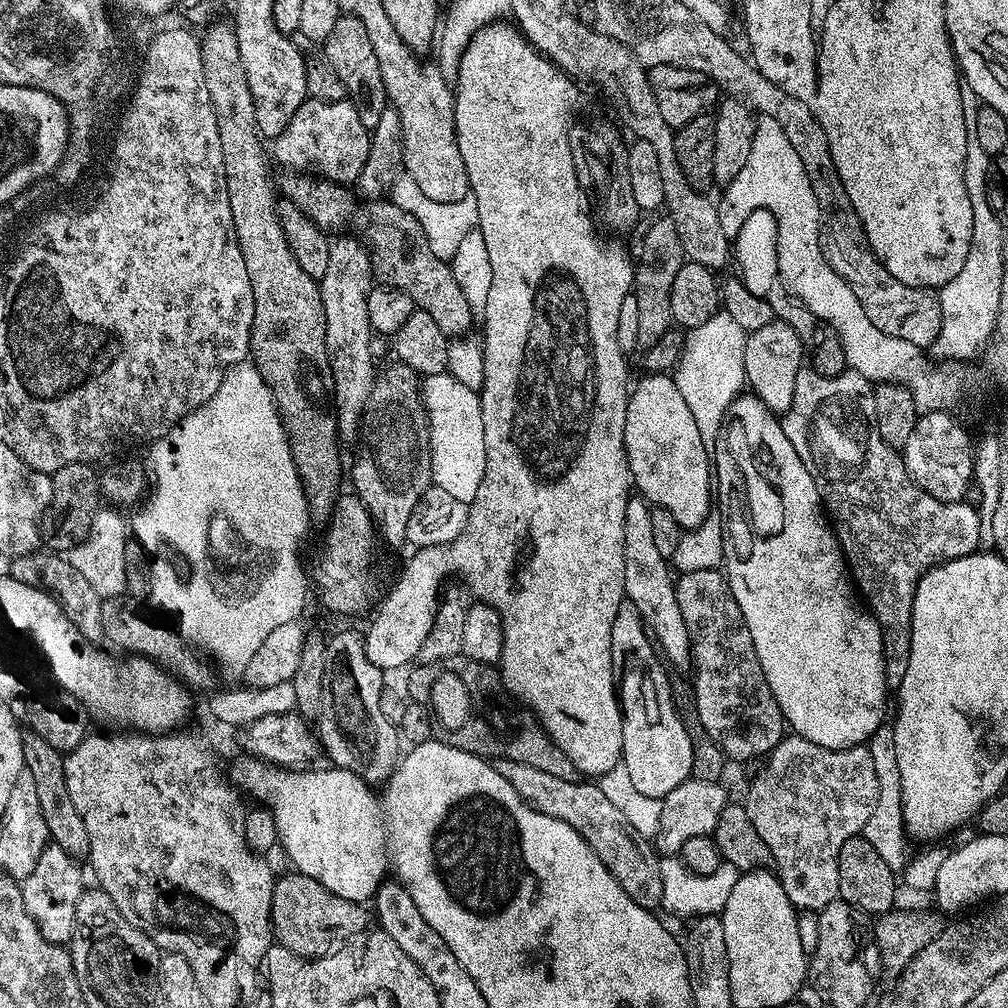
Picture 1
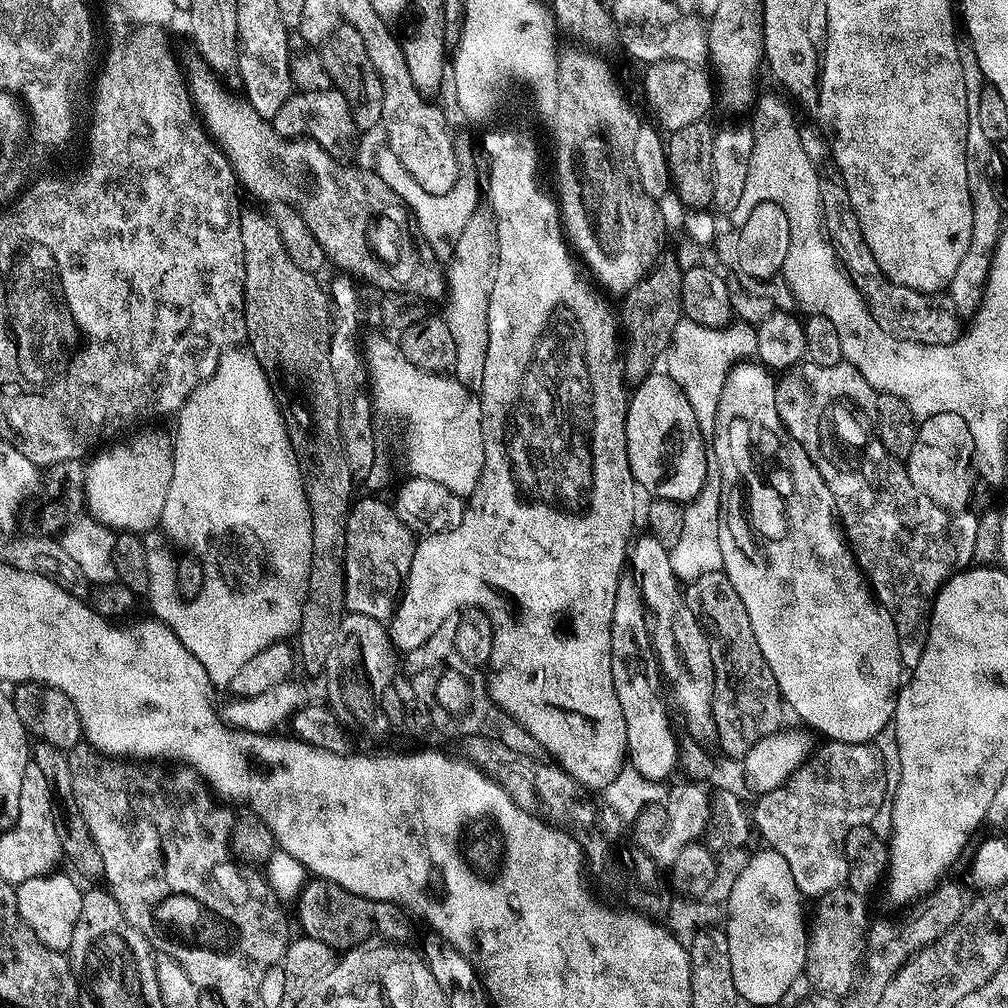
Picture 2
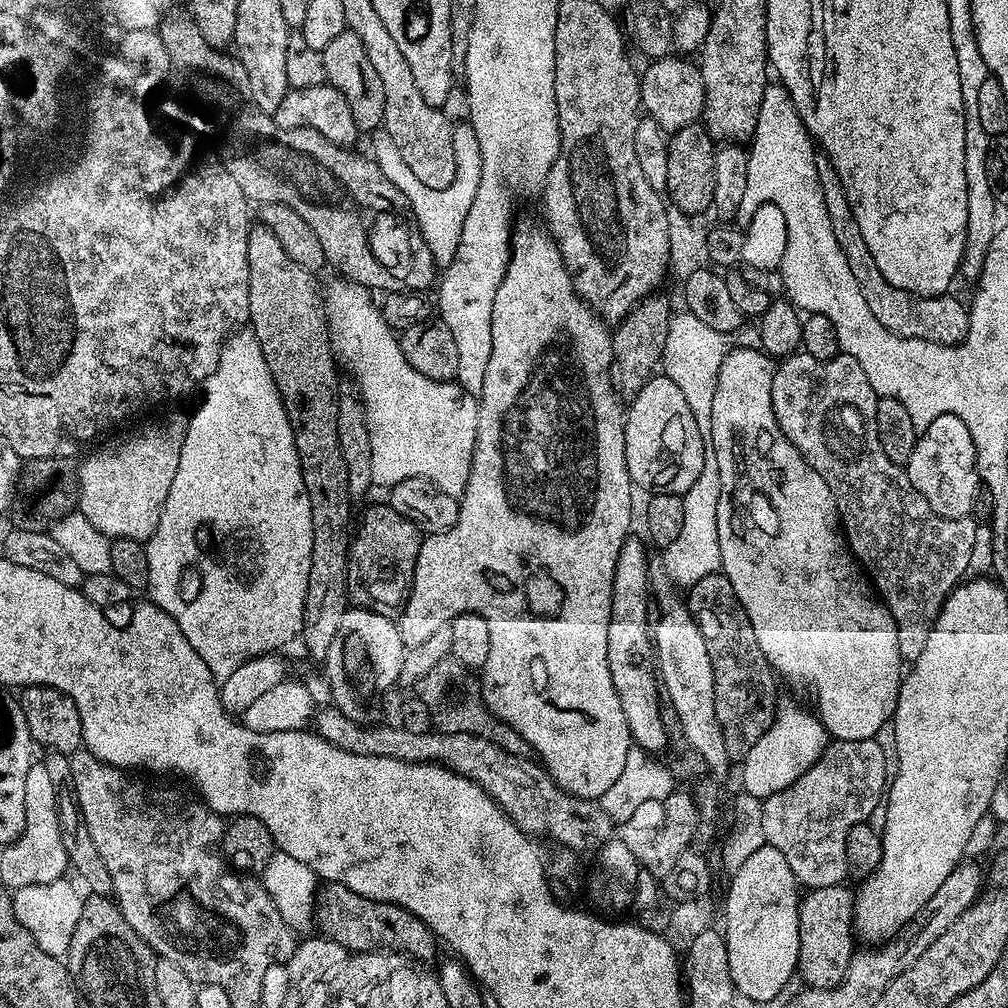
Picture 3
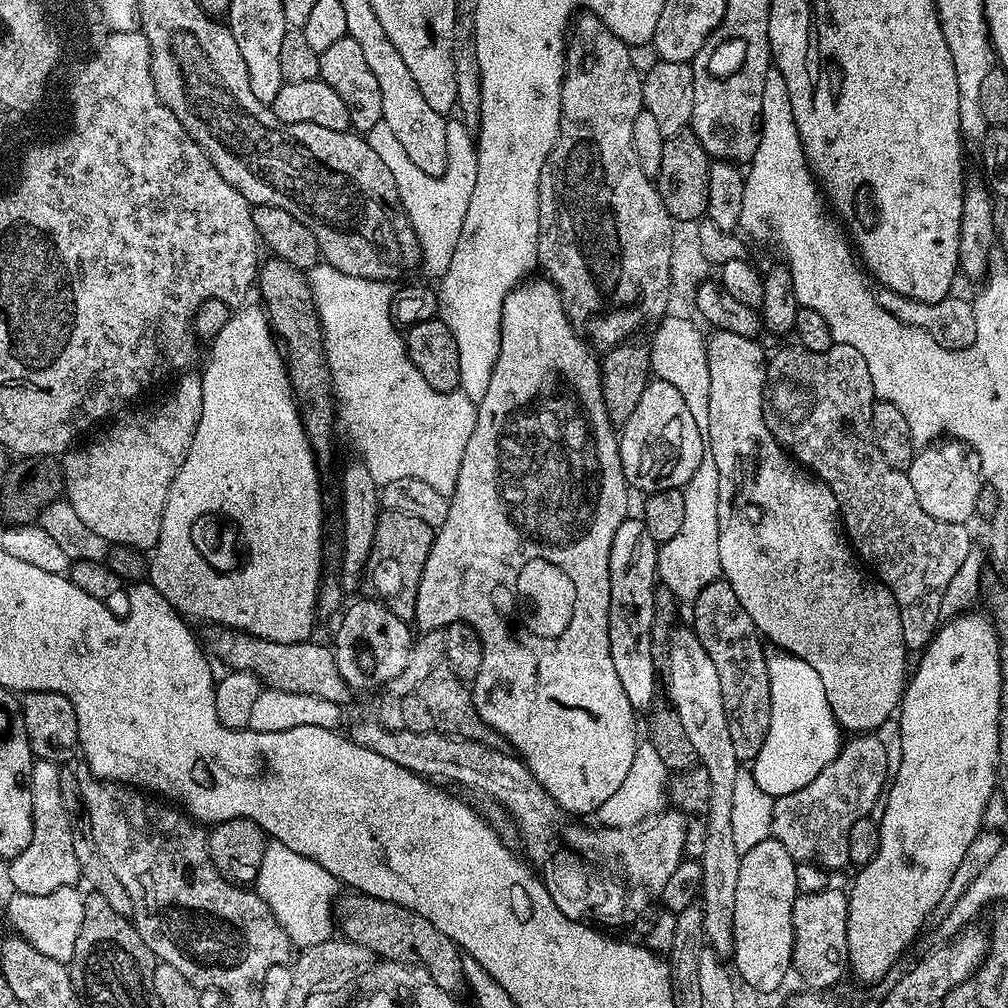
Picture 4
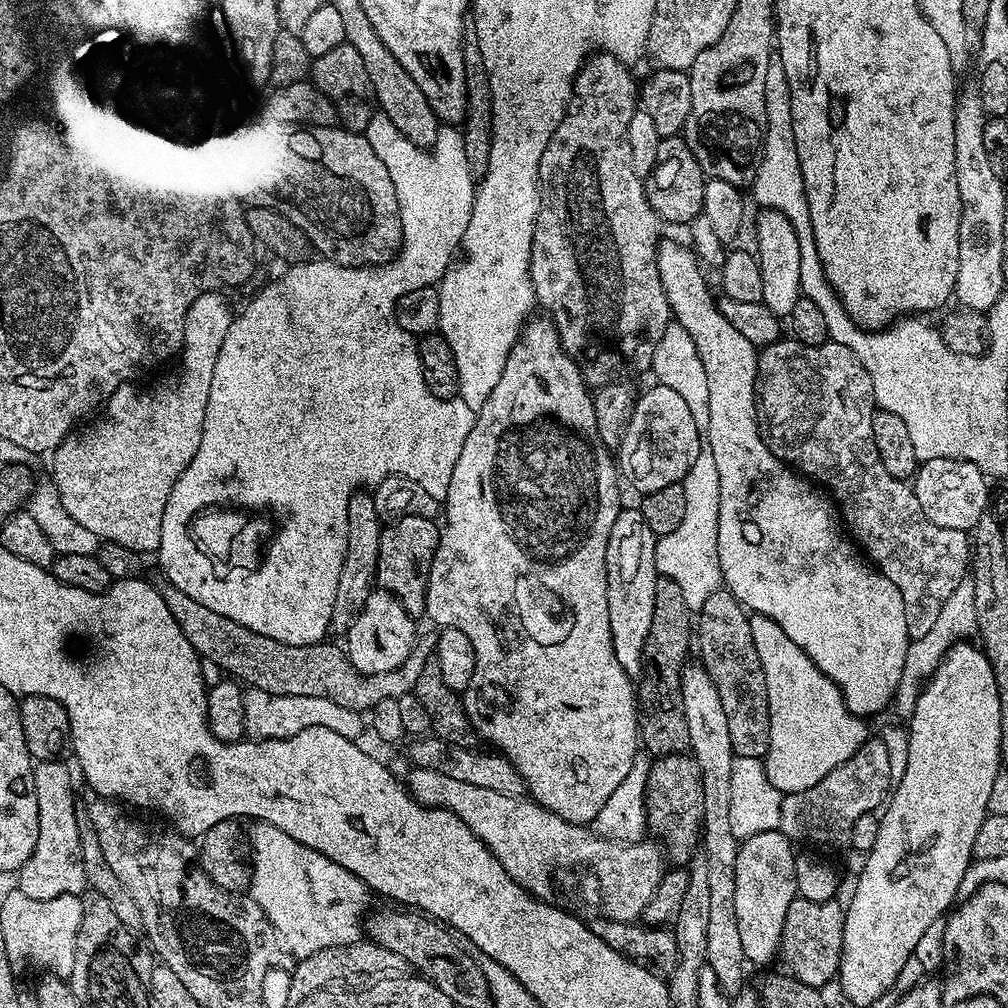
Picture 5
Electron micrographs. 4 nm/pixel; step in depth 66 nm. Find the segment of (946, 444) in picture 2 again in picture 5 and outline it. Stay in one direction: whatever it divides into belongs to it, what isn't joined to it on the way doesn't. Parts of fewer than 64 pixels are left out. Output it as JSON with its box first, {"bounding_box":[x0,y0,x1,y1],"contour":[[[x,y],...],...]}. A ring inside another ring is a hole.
{"bounding_box":[911,458,990,530],"contour":[[[934,458],[933,461],[921,463],[911,481],[912,491],[918,498],[918,506],[922,506],[922,514],[930,518],[930,522],[946,530],[972,530],[983,512],[989,511],[990,494],[986,474],[978,466],[965,460],[954,458]]]}

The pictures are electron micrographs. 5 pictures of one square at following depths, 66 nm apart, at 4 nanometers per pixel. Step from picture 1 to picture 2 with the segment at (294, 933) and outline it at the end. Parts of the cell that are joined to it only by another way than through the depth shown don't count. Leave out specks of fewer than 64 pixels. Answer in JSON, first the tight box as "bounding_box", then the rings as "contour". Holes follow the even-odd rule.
{"bounding_box":[296,878,408,950],"contour":[[[312,878],[304,885],[304,891],[299,893],[298,905],[300,904],[300,913],[296,920],[300,923],[300,932],[310,939],[318,939],[323,943],[331,945],[336,950],[347,950],[355,948],[361,942],[371,941],[373,938],[379,938],[384,942],[404,942],[408,936],[408,924],[400,917],[395,903],[387,900],[371,900],[362,898],[358,894],[350,894],[345,888],[340,888],[336,884],[327,884],[319,878]]]}

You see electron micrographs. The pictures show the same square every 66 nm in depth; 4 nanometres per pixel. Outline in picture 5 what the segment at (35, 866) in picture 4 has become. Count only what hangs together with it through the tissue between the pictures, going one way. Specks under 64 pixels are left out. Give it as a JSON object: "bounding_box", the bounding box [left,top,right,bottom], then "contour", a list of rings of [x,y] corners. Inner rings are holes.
{"bounding_box":[18,759,88,898],"contour":[[[63,759],[42,760],[33,767],[34,794],[38,798],[38,842],[34,842],[34,854],[18,873],[18,890],[29,898],[58,898],[62,894],[80,896],[88,888],[86,870],[82,866],[82,842],[78,834],[78,809],[76,809],[76,792],[72,789],[72,772],[64,765]]]}

